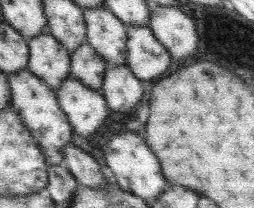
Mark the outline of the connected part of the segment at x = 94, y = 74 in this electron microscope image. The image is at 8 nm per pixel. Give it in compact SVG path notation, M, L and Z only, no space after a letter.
M84 43L78 46L70 55L71 70L69 75L80 80L84 86L102 91L102 80L107 70L107 64L96 54L92 45Z

